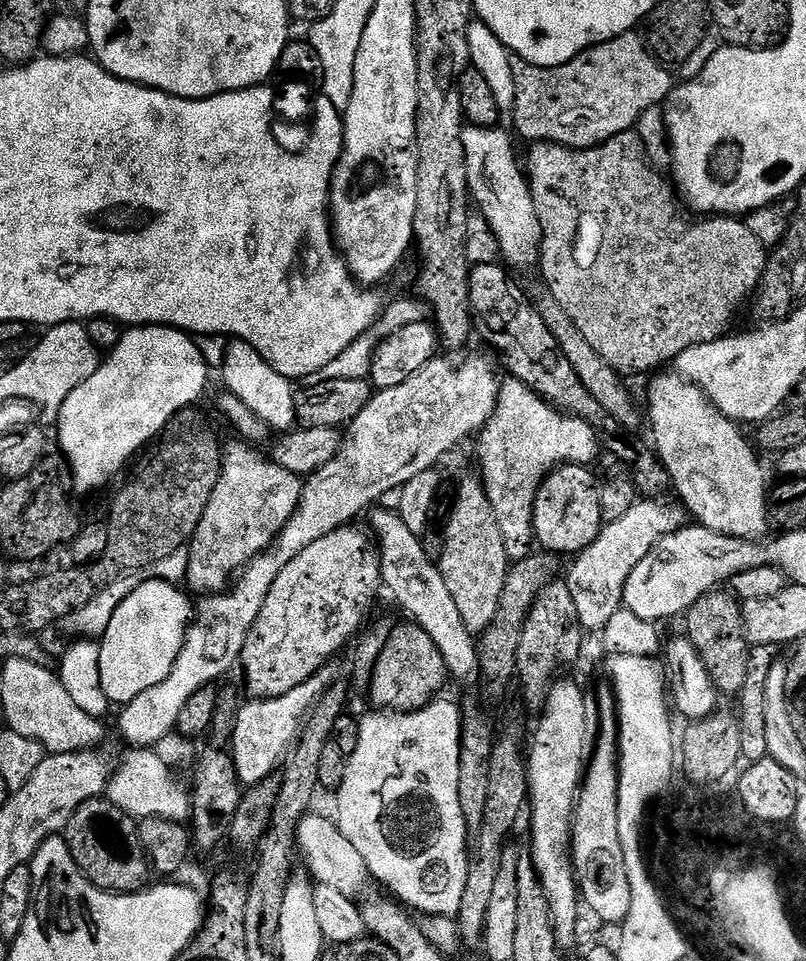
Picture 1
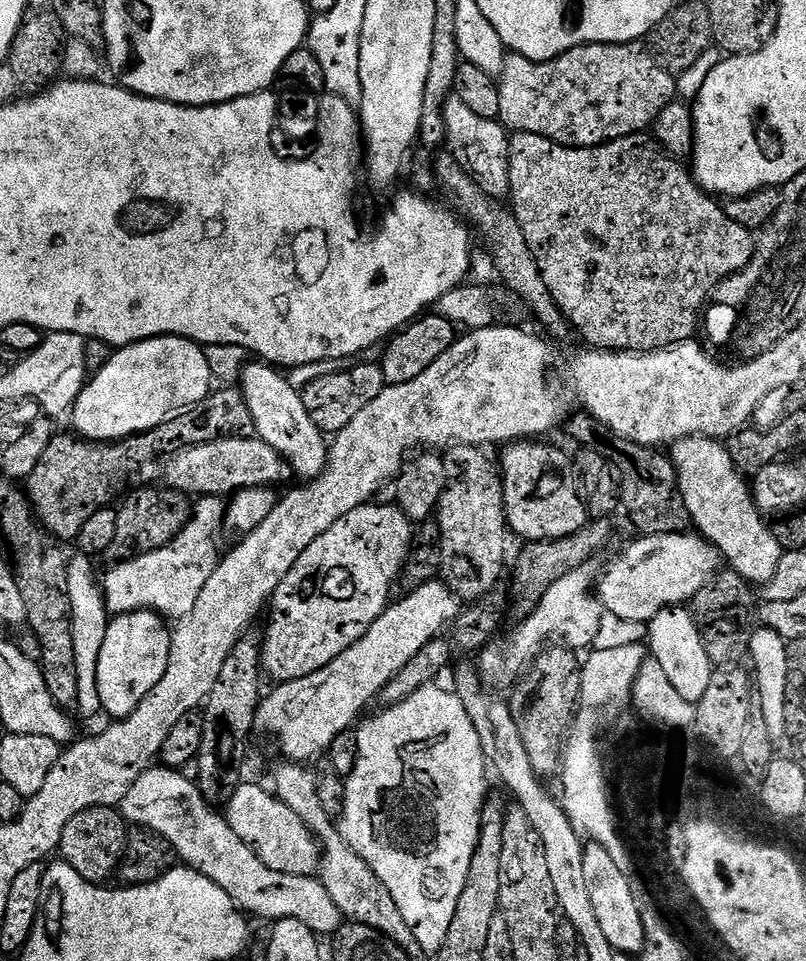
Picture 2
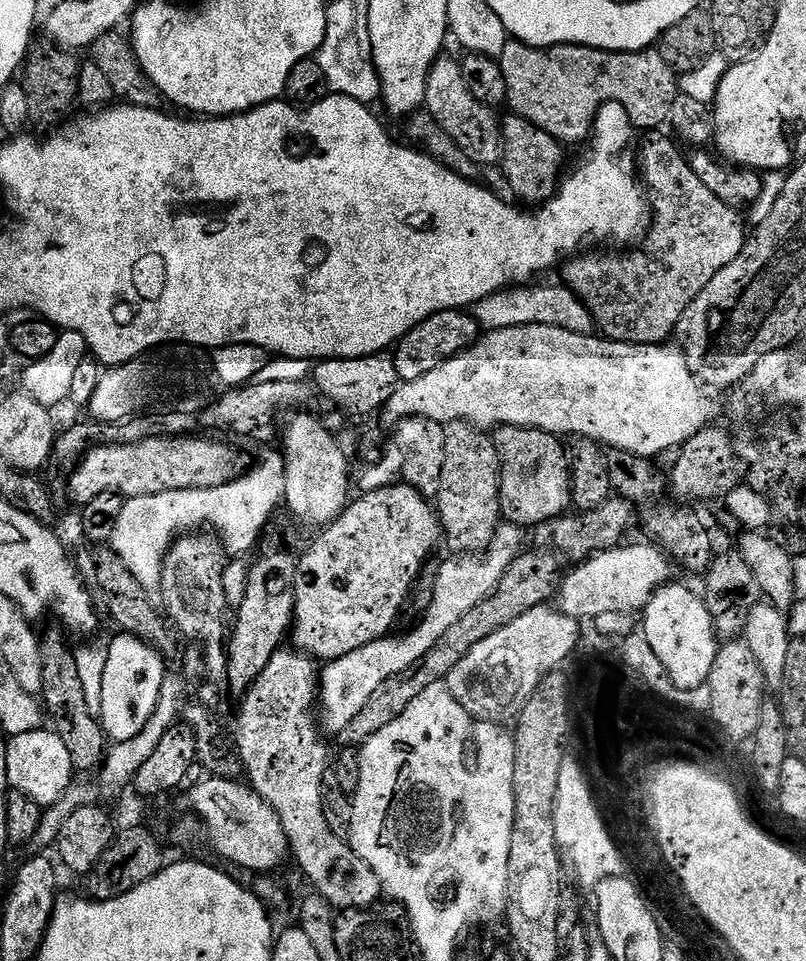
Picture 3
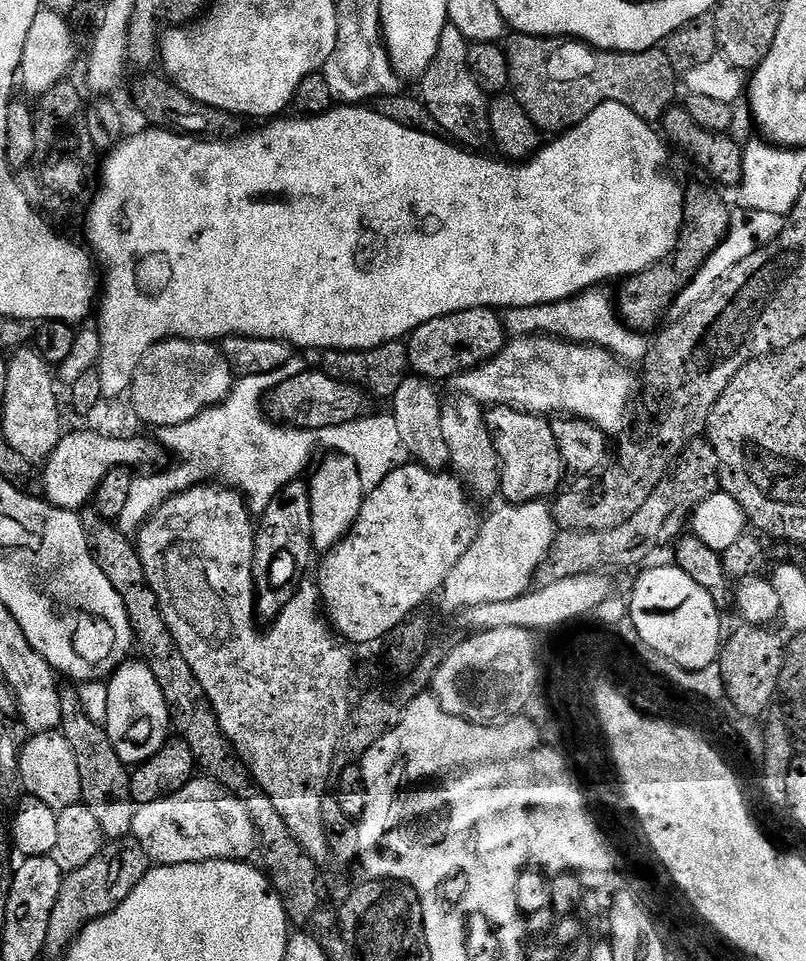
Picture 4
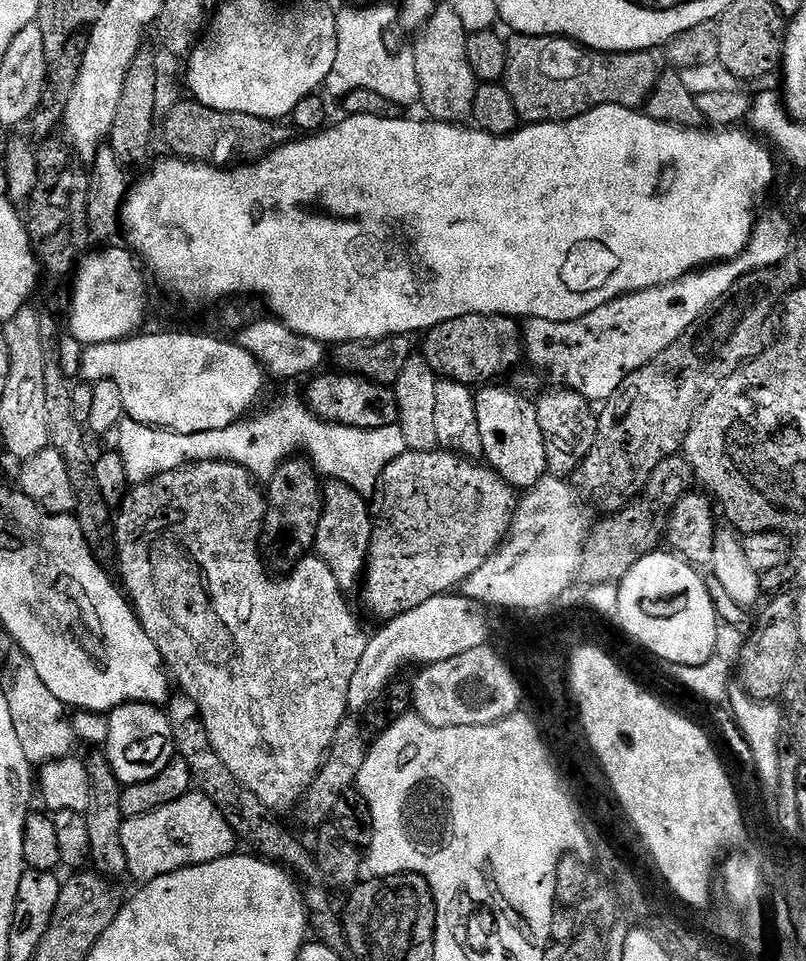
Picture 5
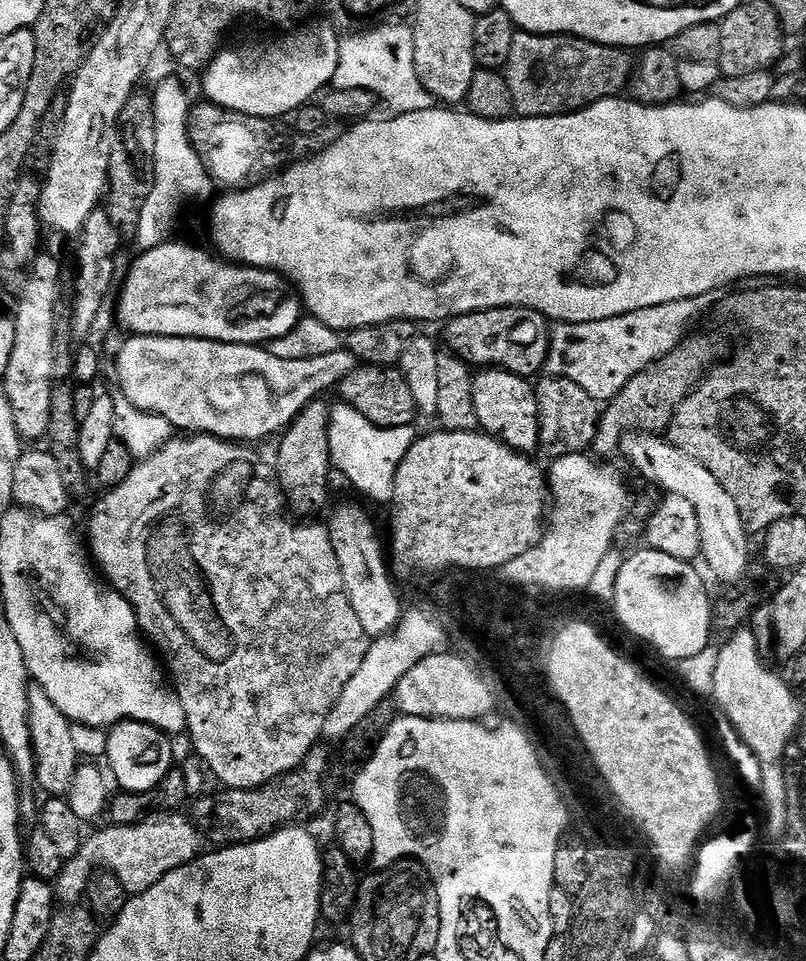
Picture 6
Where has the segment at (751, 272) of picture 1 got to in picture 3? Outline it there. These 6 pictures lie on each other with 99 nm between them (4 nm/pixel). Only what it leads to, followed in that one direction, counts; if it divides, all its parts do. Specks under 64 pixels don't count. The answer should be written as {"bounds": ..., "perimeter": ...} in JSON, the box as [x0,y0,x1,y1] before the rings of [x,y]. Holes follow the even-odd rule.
{"bounds":[500,114,746,344],"perimeter":[[[508,114],[500,124],[502,145],[502,169],[508,179],[508,188],[520,200],[543,202],[553,195],[561,179],[560,167],[564,164],[564,152],[560,141],[538,130],[530,122],[515,114]],[[660,130],[649,131],[648,141],[641,146],[640,152],[638,148],[638,176],[650,205],[650,227],[643,237],[644,245],[637,252],[625,251],[628,252],[625,256],[580,254],[563,265],[563,286],[572,292],[579,303],[581,300],[588,307],[593,322],[607,339],[620,340],[623,344],[665,343],[675,333],[690,302],[706,290],[710,278],[714,278],[718,270],[730,266],[730,262],[742,254],[746,243],[741,213],[714,198],[714,193],[703,184],[698,174],[694,174],[689,157],[680,153],[681,145],[671,135],[663,136],[662,133]]]}

